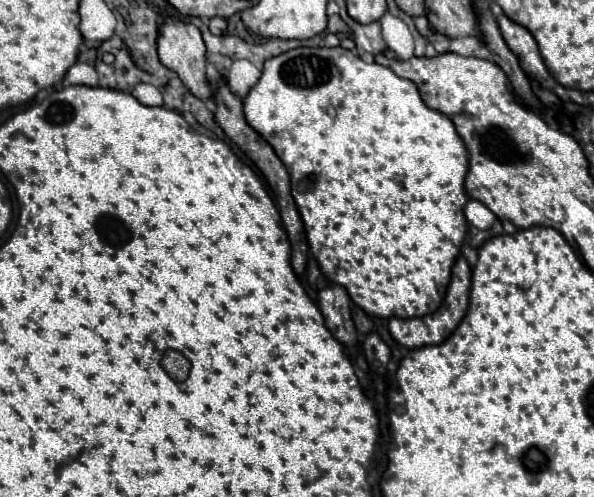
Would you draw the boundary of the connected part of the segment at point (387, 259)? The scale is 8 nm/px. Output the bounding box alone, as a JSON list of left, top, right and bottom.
[243,46,469,318]

